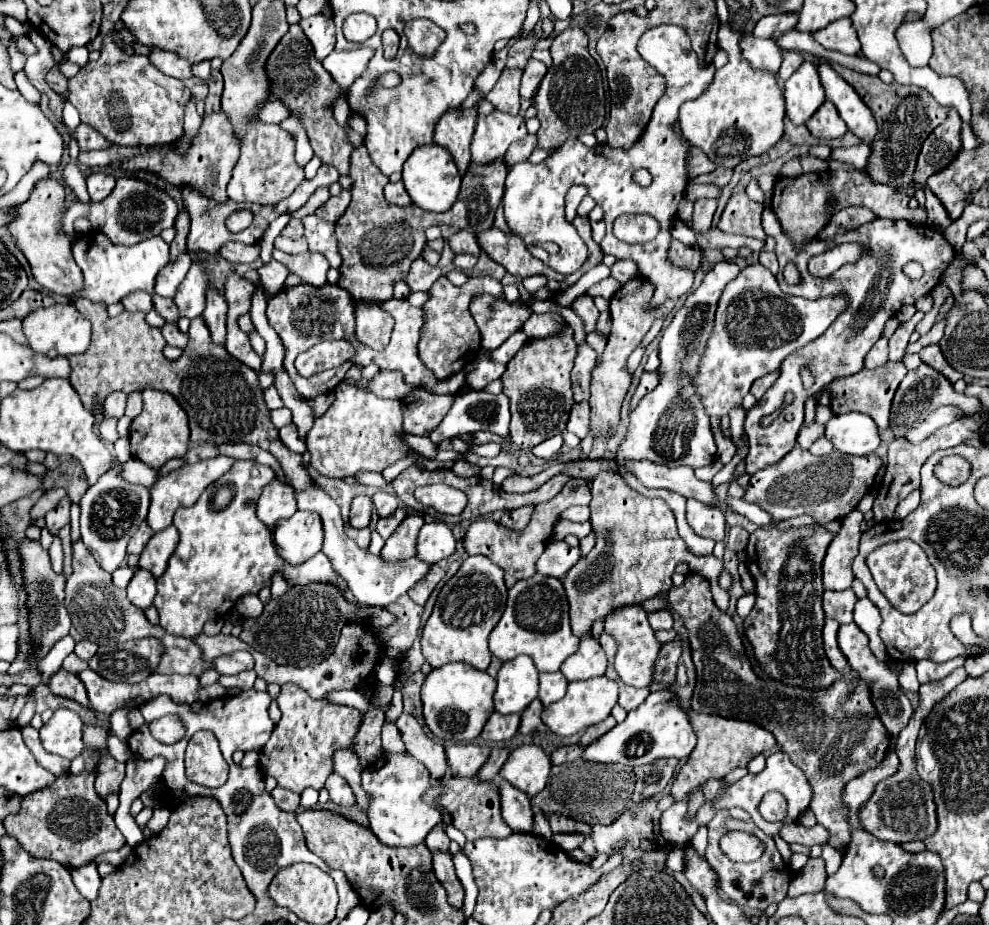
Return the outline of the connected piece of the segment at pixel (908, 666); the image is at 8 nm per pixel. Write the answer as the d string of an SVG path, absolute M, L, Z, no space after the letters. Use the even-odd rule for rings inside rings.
M905 661L905 663L901 665L898 682L903 689L916 692L916 686L920 686L920 683L917 679L914 661Z

